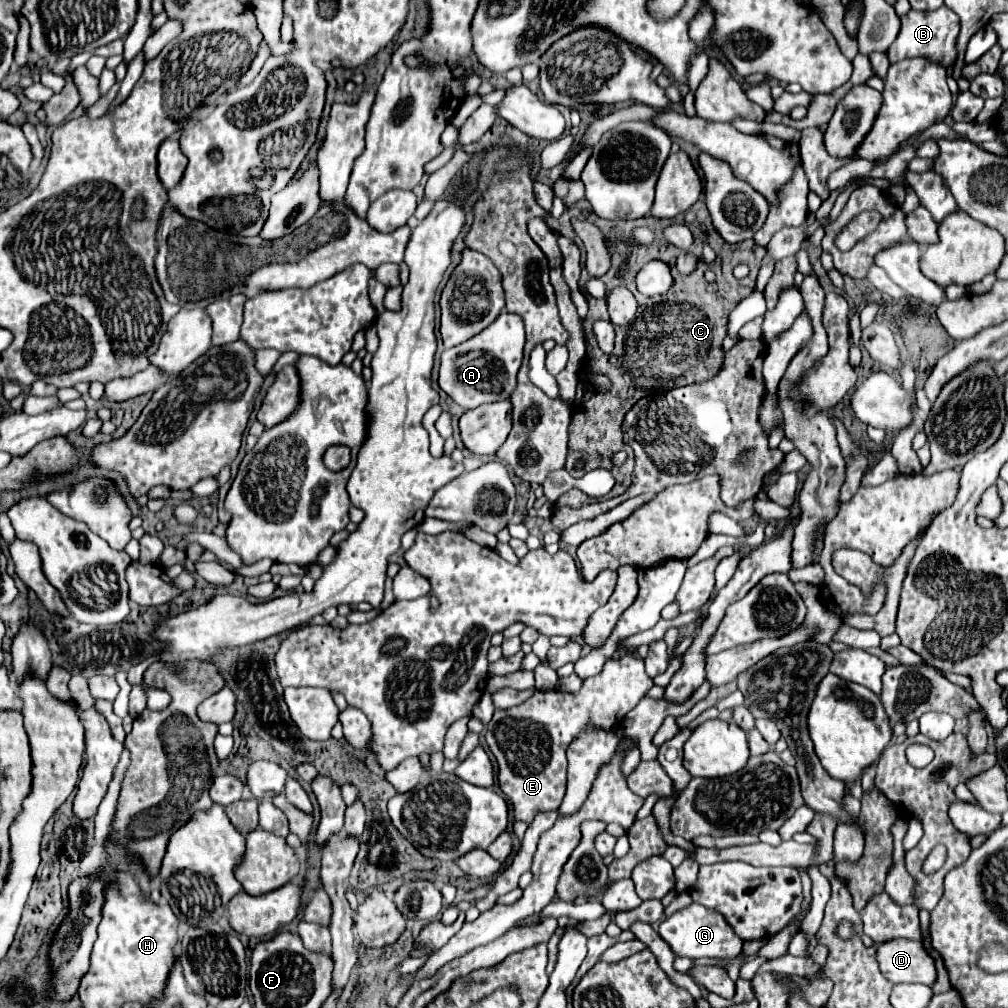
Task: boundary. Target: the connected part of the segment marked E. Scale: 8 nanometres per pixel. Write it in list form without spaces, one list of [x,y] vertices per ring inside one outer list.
[[[631,654],[621,656],[617,660],[607,660],[605,668],[583,682],[581,690],[577,692],[561,692],[561,690],[537,690],[527,702],[509,708],[509,710],[495,710],[491,722],[487,724],[485,740],[491,750],[491,754],[497,760],[497,780],[499,788],[507,796],[507,800],[513,806],[513,822],[525,822],[531,824],[533,816],[537,812],[553,812],[559,808],[563,794],[565,794],[565,772],[567,772],[567,758],[565,750],[567,746],[581,736],[587,728],[595,730],[613,730],[627,712],[631,712],[639,700],[645,698],[649,688],[653,686],[653,680],[647,676],[643,668],[643,658],[635,658]]]

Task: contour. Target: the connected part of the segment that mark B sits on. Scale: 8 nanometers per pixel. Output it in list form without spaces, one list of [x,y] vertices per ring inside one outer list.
[[[945,4],[937,10],[925,10],[925,12],[909,10],[905,16],[901,16],[901,32],[895,38],[895,42],[889,46],[887,56],[891,62],[905,60],[911,56],[929,56],[931,60],[937,60],[945,68],[949,68],[957,56],[955,50],[957,34],[959,34],[959,18],[951,8],[945,8]]]

